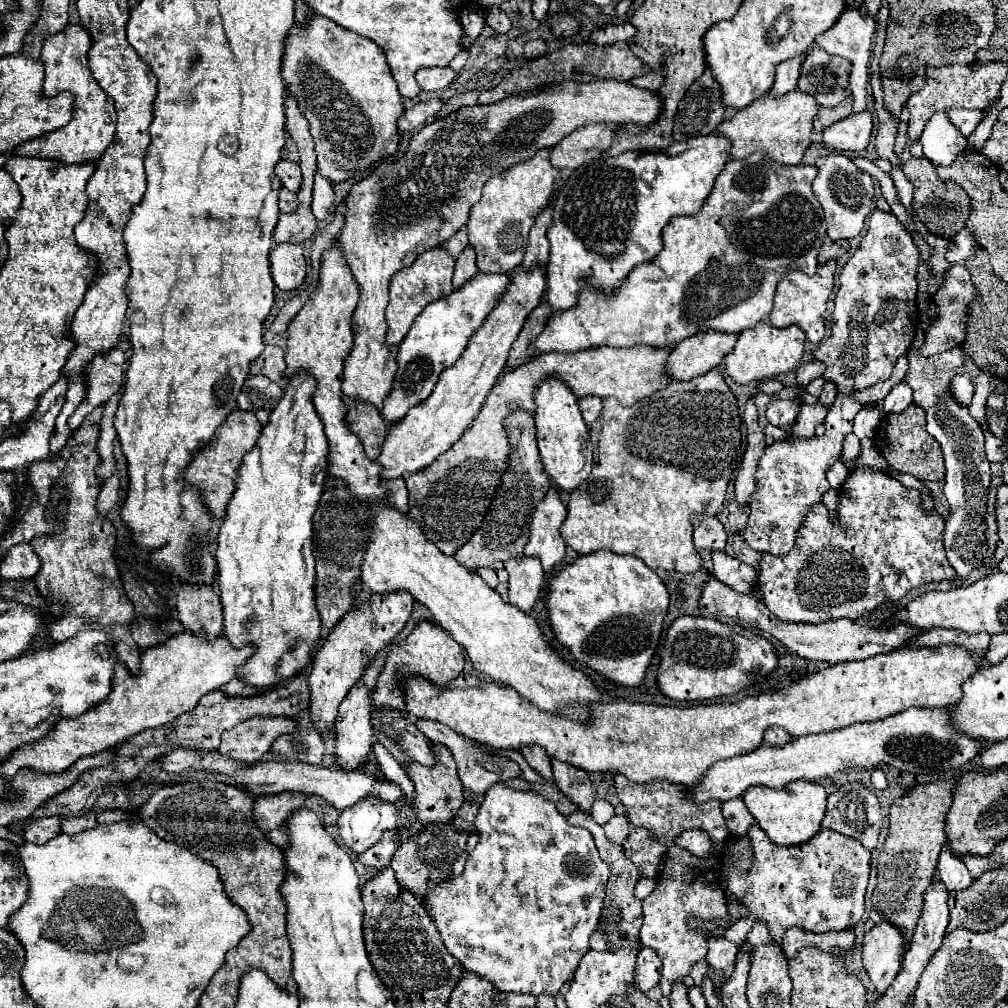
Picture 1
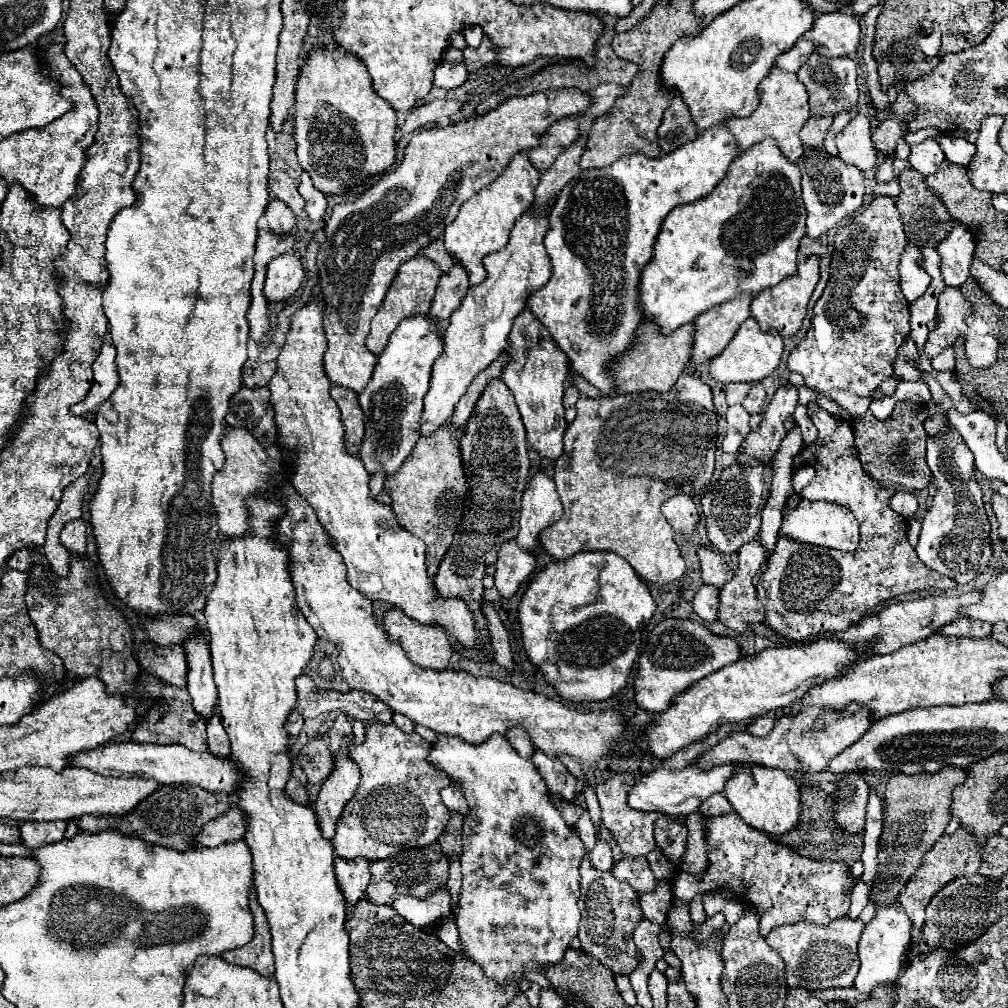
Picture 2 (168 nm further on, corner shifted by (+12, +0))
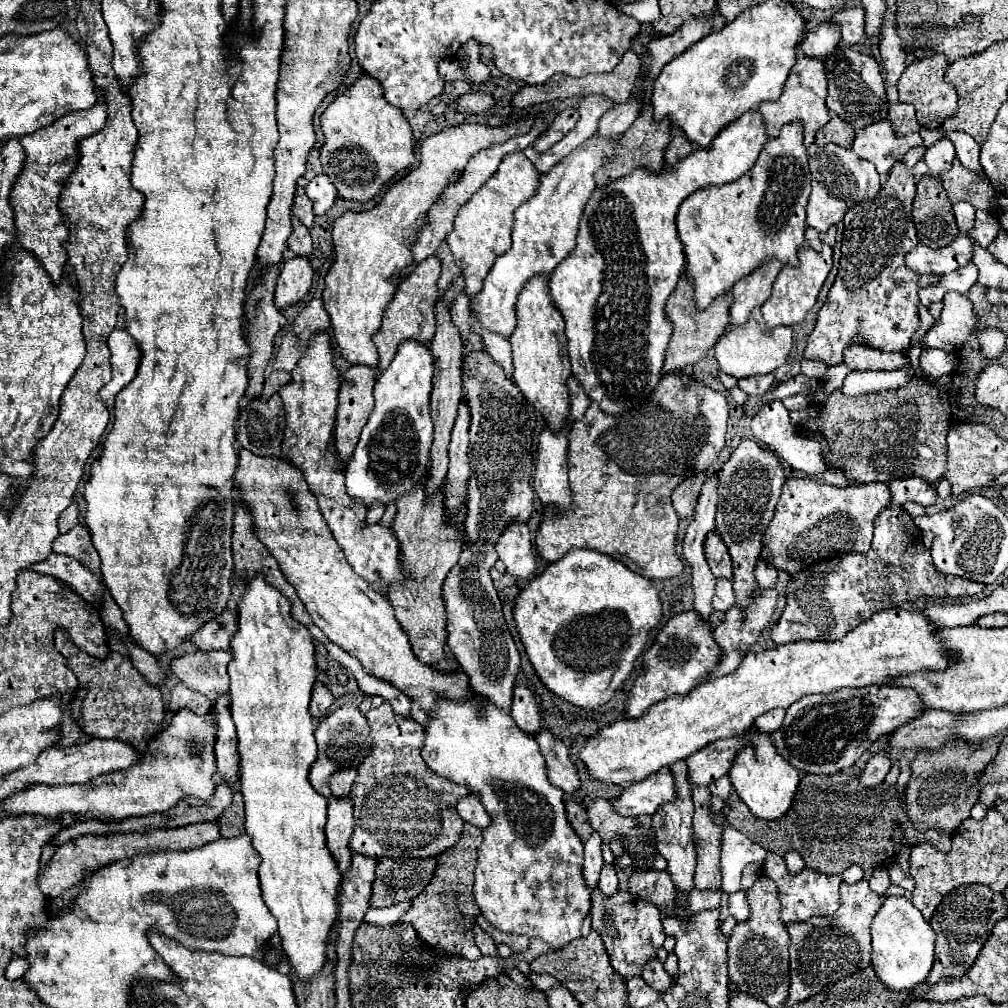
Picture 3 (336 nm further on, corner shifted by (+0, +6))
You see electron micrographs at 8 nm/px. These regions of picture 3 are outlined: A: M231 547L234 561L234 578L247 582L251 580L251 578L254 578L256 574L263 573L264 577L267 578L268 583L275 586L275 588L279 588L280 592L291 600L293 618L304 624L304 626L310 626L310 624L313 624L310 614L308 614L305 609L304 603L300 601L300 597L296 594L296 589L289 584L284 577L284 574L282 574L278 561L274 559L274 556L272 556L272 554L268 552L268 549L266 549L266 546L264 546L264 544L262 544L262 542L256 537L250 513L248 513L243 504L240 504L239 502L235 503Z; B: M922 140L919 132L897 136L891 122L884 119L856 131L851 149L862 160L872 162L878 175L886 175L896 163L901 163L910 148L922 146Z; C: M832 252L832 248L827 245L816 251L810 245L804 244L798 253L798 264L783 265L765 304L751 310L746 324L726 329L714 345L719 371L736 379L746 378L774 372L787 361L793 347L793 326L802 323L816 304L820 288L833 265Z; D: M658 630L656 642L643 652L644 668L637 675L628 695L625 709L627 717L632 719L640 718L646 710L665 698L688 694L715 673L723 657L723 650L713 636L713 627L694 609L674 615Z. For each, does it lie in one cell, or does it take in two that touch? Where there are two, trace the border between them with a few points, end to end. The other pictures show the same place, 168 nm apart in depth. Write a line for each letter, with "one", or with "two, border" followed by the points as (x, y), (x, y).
A: one
B: one
C: two, border (761, 307), (760, 311), (763, 321), (769, 327), (780, 324), (787, 324), (792, 327)
D: one

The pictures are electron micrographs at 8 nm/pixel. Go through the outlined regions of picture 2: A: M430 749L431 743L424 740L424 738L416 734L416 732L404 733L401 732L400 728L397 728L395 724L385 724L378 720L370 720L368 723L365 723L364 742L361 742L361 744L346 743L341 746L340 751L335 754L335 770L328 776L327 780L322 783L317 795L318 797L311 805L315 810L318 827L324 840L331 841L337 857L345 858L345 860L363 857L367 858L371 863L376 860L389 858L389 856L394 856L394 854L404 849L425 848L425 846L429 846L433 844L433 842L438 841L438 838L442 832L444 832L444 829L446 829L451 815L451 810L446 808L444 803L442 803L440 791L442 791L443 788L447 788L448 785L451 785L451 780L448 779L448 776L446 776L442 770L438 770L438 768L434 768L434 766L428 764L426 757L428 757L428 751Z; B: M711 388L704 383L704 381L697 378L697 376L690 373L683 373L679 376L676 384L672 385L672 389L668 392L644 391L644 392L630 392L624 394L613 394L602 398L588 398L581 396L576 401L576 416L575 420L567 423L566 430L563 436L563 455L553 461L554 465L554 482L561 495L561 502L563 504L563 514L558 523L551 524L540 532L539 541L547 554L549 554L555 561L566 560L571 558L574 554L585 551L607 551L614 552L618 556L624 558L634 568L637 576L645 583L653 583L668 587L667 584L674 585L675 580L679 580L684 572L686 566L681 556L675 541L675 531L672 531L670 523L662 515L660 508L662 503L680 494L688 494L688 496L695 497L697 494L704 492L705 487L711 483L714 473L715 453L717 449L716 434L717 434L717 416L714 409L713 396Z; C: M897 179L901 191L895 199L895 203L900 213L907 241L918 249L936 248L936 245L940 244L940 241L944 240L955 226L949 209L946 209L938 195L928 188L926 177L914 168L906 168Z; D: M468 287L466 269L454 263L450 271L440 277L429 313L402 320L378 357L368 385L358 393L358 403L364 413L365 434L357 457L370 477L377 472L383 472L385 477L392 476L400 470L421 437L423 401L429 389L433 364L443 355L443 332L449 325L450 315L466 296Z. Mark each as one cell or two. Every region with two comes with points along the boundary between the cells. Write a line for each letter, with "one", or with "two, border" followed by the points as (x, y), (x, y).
A: two, border (350, 744), (346, 754), (356, 765), (359, 781), (337, 819), (331, 841)
B: one
C: one
D: two, border (428, 314), (436, 321), (438, 333), (442, 337)

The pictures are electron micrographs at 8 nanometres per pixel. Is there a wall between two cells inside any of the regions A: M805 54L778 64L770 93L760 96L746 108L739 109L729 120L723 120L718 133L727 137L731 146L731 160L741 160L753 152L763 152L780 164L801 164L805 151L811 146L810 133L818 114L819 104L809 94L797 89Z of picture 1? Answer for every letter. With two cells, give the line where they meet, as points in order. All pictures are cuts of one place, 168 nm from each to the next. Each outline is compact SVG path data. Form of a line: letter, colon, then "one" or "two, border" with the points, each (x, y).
A: two, border (796, 89), (792, 89), (780, 96), (769, 94)

